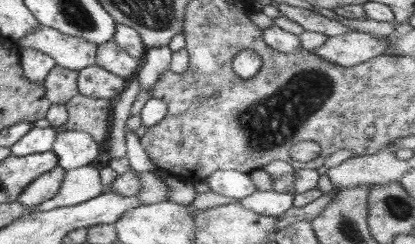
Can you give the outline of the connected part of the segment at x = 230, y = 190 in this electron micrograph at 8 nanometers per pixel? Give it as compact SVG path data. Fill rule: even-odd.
M233 169L216 170L204 180L214 193L238 200L254 195L257 191L249 174Z

